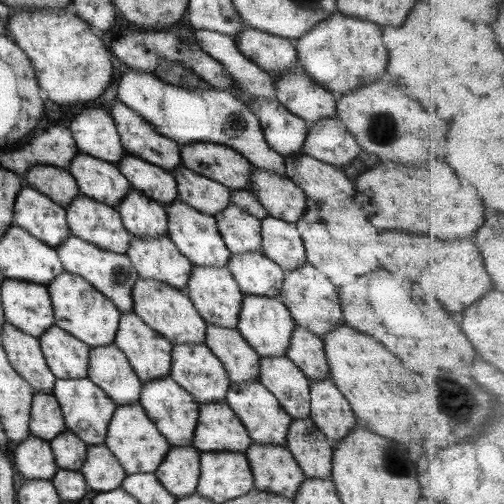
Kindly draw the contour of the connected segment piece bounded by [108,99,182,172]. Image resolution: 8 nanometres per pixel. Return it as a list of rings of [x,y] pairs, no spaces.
[[[114,100],[108,114],[115,123],[125,154],[131,154],[168,172],[182,164],[178,144],[158,135],[152,125],[145,123],[119,100]]]

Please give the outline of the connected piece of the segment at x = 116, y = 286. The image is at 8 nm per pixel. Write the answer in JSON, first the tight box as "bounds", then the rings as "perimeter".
{"bounds":[55,234,138,313],"perimeter":[[[71,234],[56,246],[55,252],[65,272],[80,276],[83,280],[86,280],[94,290],[111,301],[120,313],[132,312],[132,288],[138,274],[134,271],[131,261],[125,255],[107,252],[86,243],[84,240],[79,240],[79,238]]]}

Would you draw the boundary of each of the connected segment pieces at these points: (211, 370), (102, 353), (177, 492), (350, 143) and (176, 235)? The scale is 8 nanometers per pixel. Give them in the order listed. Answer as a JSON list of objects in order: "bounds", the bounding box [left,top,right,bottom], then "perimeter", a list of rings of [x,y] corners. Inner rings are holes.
[{"bounds":[168,344,230,404],"perimeter":[[[173,344],[168,377],[188,392],[198,404],[223,401],[230,385],[226,370],[220,360],[204,345]]]},{"bounds":[87,344,142,406],"perimeter":[[[114,344],[91,347],[87,378],[116,406],[137,403],[139,400],[142,382],[132,371],[125,355]]]},{"bounds":[153,446,200,499],"perimeter":[[[171,446],[153,474],[176,499],[195,494],[199,476],[200,451]]]},{"bounds":[302,117,361,168],"perimeter":[[[336,117],[309,124],[302,146],[303,154],[337,168],[349,164],[361,151],[353,135]]]},{"bounds":[164,198,230,267],"perimeter":[[[177,198],[164,206],[167,215],[167,237],[177,247],[177,250],[192,264],[192,266],[226,267],[230,252],[216,227],[215,219],[205,213],[197,212]]]}]

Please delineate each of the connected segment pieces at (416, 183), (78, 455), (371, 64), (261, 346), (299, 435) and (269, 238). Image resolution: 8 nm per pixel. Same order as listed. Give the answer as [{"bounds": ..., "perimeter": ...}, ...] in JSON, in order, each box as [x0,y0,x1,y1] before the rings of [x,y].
[{"bounds":[353,160,485,240],"perimeter":[[[439,160],[437,164],[429,162],[429,164],[423,164],[421,168],[403,168],[399,163],[381,162],[373,170],[367,170],[363,176],[360,175],[353,183],[356,192],[354,203],[365,211],[367,220],[379,230],[401,230],[401,232],[407,232],[407,234],[441,236],[443,240],[473,236],[473,234],[477,234],[477,230],[485,222],[483,198],[479,196],[477,188],[471,186],[469,182],[461,180],[453,172],[453,168],[451,168],[451,184],[447,184],[445,182],[447,168],[449,166],[447,166],[445,160]]]},{"bounds":[48,428,88,470],"perimeter":[[[66,428],[48,443],[58,469],[80,470],[88,445]]]},{"bounds":[294,14,387,102],"perimeter":[[[333,14],[329,20],[315,24],[301,39],[294,41],[294,48],[296,49],[297,63],[305,75],[321,88],[329,91],[336,102],[346,92],[353,92],[354,88],[381,78],[385,72],[385,66],[387,66],[387,50],[381,42],[381,30],[375,24],[369,24],[363,20],[353,20],[353,18],[343,18],[339,14]]]},{"bounds":[236,295,294,356],"perimeter":[[[243,295],[236,329],[243,340],[260,356],[286,356],[294,329],[287,307],[275,297]]]},{"bounds":[285,418,335,478],"perimeter":[[[310,418],[292,419],[290,422],[285,448],[295,459],[304,477],[330,478],[334,447],[335,444],[325,438]]]},{"bounds":[259,216,306,271],"perimeter":[[[267,216],[260,220],[260,235],[259,252],[282,271],[301,268],[306,263],[304,246],[295,223]]]}]

